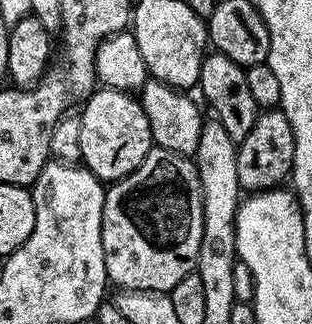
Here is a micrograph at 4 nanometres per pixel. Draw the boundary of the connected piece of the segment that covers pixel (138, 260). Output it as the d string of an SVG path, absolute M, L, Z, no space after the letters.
M153 145L152 151L122 180L111 183L104 191L104 207L102 208L102 248L104 249L104 259L106 260L106 272L108 281L113 287L124 292L147 292L149 294L168 294L182 276L193 273L198 260L198 252L202 244L202 232L204 231L204 209L202 208L202 192L200 191L200 177L196 175L196 164L191 157L183 154L175 154L166 148Z

